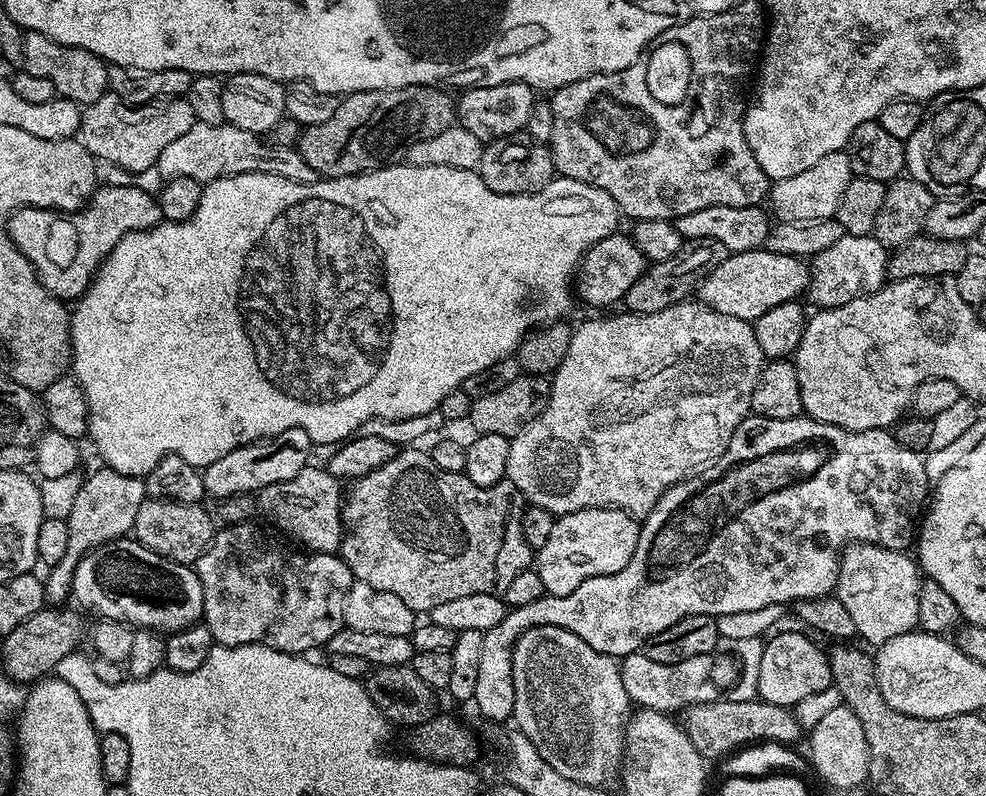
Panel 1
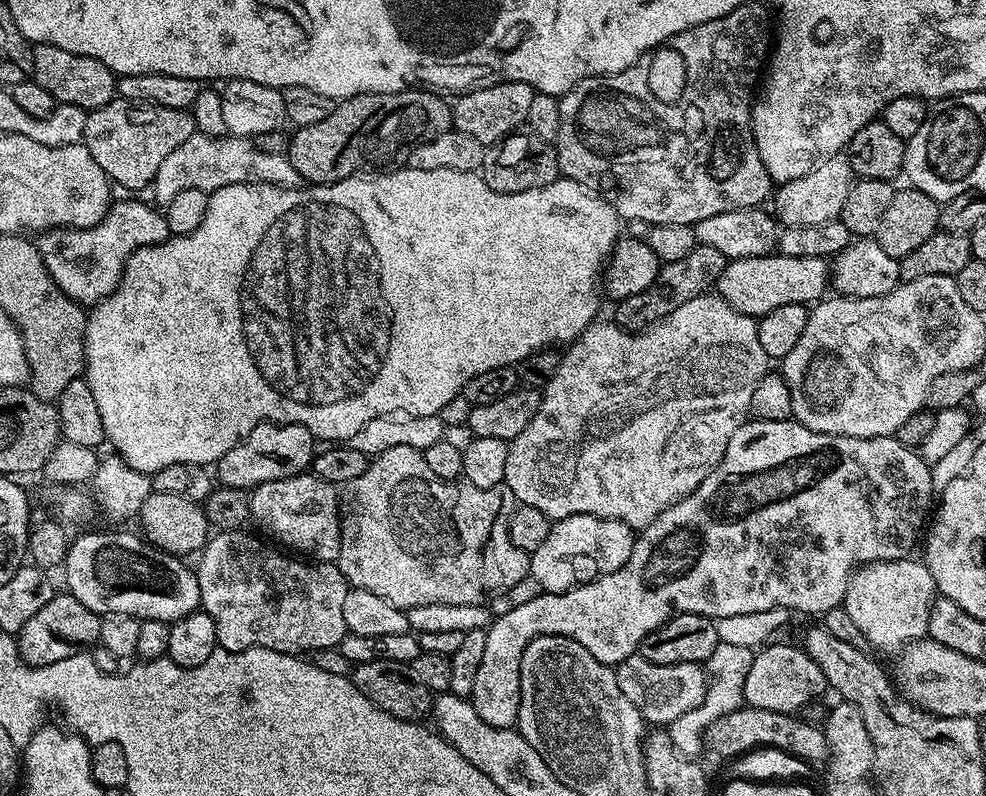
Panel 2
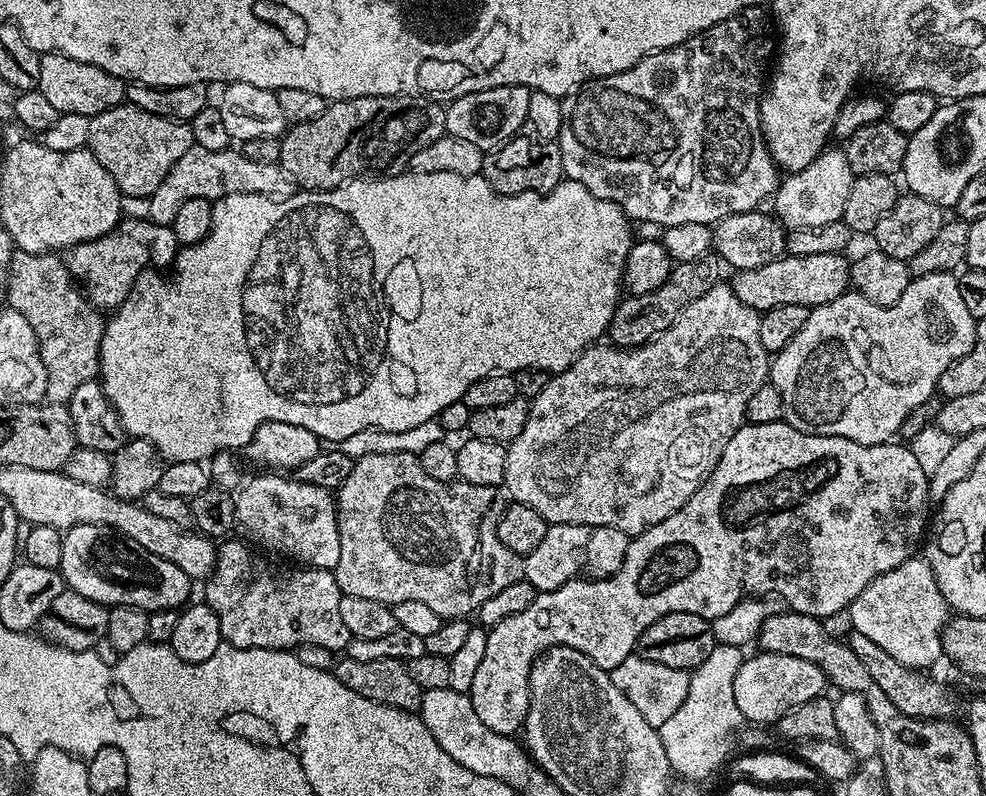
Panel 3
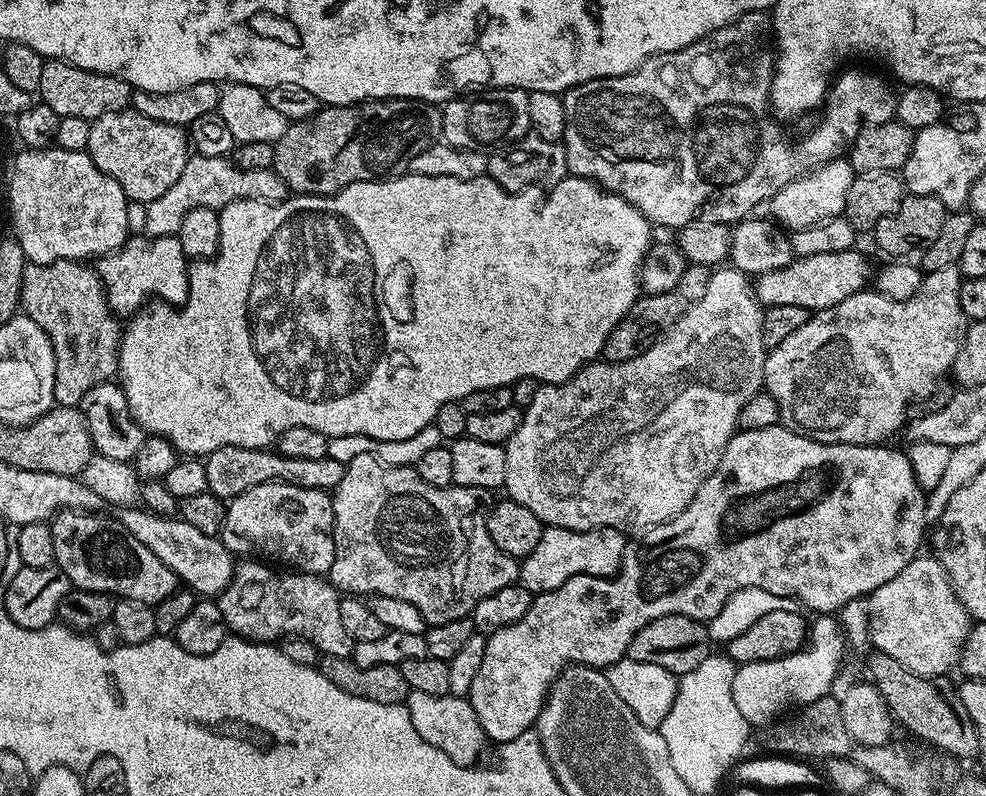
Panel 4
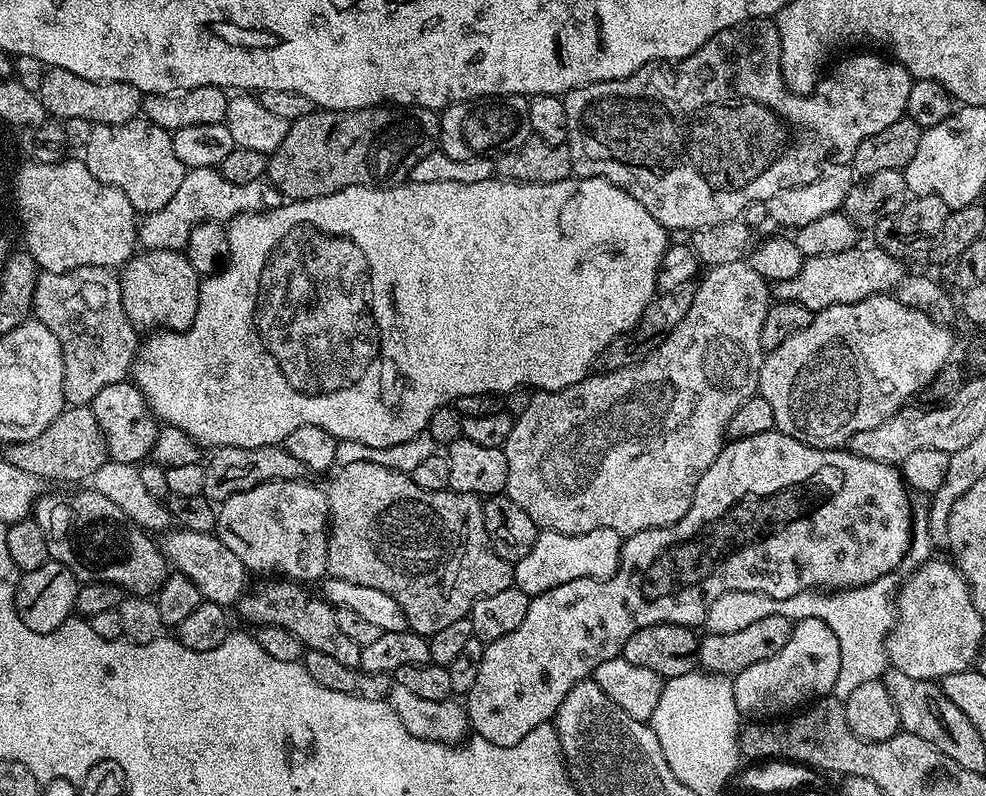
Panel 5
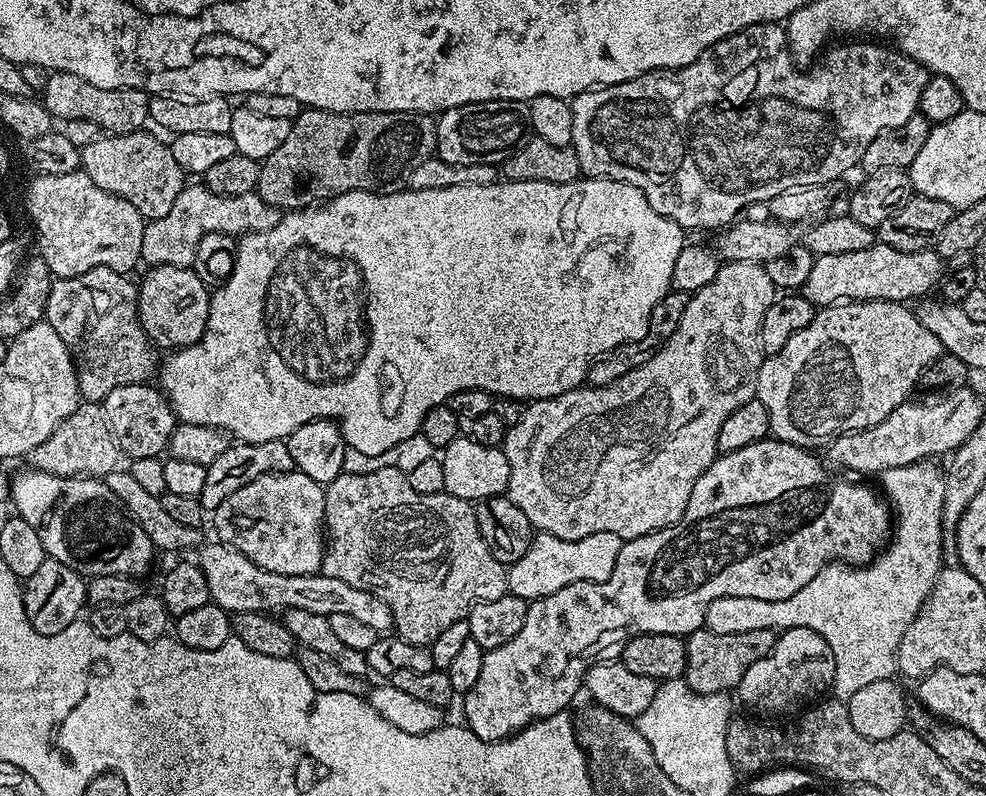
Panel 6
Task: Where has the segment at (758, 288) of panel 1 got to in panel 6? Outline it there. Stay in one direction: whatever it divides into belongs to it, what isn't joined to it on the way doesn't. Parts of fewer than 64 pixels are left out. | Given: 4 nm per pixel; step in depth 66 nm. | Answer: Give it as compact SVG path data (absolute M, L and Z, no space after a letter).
M882 243L871 244L866 250L850 250L850 254L826 254L816 257L814 266L810 266L810 274L806 278L802 295L817 306L855 302L857 300L895 300L910 302L917 296L927 295L932 287L941 283L945 261L934 250L923 248L917 252L894 250L894 246Z

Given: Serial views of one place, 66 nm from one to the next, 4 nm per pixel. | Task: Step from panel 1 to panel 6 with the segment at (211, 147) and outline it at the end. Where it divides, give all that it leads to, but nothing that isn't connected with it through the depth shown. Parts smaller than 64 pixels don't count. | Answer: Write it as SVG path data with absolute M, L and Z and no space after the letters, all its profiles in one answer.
M203 182L189 183L174 198L174 206L157 220L147 221L142 234L140 259L145 265L178 266L187 268L196 256L198 242L206 234L221 232L237 238L249 232L265 232L280 221L282 215L279 207L268 204L254 192L237 196L220 196L210 191Z

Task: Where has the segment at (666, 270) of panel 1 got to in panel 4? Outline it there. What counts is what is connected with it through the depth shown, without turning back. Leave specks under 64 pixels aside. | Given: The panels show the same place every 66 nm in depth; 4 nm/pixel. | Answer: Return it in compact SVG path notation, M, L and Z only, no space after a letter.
M689 264L682 274L682 282L678 282L674 290L666 294L641 295L637 298L632 309L622 318L622 322L618 322L618 326L610 330L610 338L606 338L604 343L603 359L613 364L614 362L630 362L630 358L638 358L638 354L645 352L657 338L671 330L674 322L682 318L684 311L694 302L698 302L702 294L706 294L706 286L710 286L712 273L713 269L701 264Z

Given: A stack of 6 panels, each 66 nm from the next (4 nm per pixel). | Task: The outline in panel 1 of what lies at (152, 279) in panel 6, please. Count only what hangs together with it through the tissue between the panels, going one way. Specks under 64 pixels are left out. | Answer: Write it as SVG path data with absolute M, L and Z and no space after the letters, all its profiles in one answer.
M105 183L92 193L92 199L78 212L58 212L54 208L17 208L7 217L8 237L26 254L34 266L36 277L65 302L80 299L92 283L92 277L104 260L126 234L152 228L164 215L159 199L133 185L116 186Z

